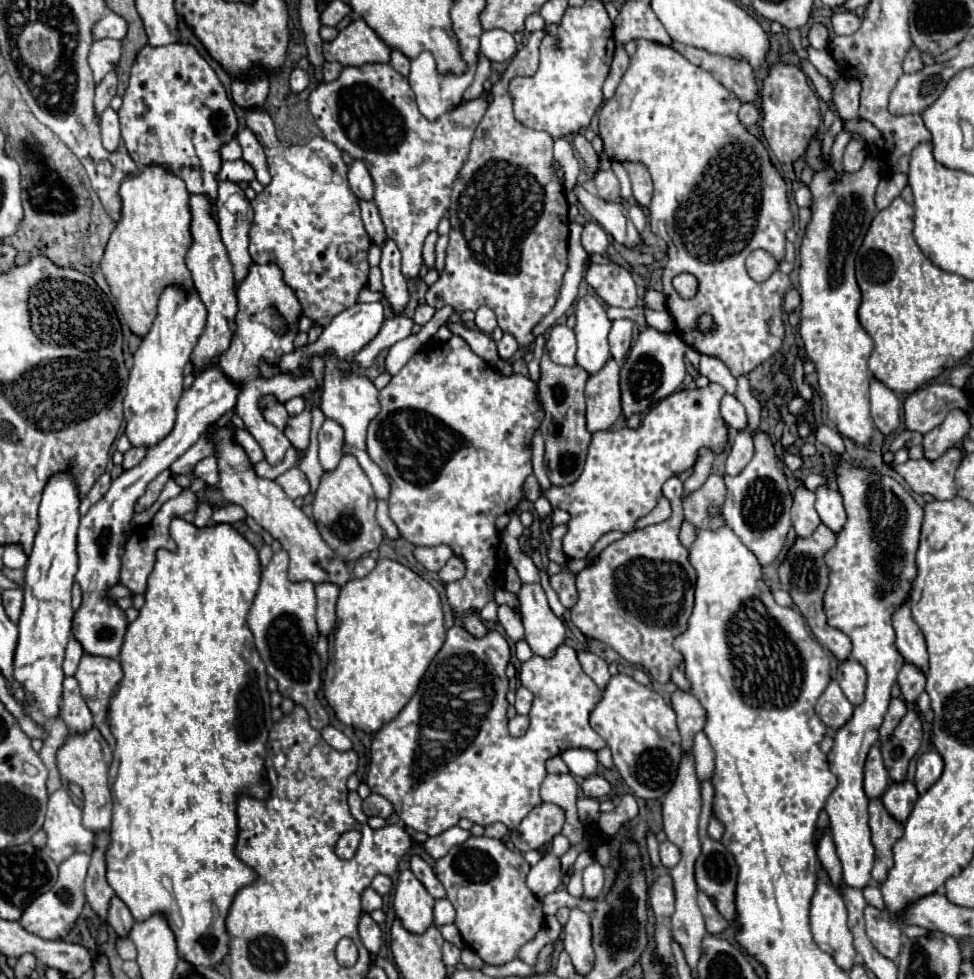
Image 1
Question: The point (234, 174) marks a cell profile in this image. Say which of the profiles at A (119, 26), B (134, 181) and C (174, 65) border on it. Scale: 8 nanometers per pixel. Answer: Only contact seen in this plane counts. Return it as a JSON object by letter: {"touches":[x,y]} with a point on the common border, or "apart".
{"A":"apart","B":"apart","C":{"touches":[219,171]}}

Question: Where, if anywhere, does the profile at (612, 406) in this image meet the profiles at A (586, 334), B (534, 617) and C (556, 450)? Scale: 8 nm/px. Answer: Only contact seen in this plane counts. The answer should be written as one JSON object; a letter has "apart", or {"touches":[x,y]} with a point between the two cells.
{"A":{"touches":[601,367]},"B":"apart","C":{"touches":[585,406]}}

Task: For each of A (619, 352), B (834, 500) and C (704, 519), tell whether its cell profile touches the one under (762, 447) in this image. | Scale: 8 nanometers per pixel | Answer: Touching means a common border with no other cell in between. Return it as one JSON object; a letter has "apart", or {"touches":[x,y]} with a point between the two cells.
{"A":"apart","B":"apart","C":{"touches":[724,500]}}

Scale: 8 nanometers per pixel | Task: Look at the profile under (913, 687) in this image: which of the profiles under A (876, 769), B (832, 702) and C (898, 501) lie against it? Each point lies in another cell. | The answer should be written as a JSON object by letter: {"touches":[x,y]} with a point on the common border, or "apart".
{"A":"apart","B":"apart","C":{"touches":[898,672]}}

